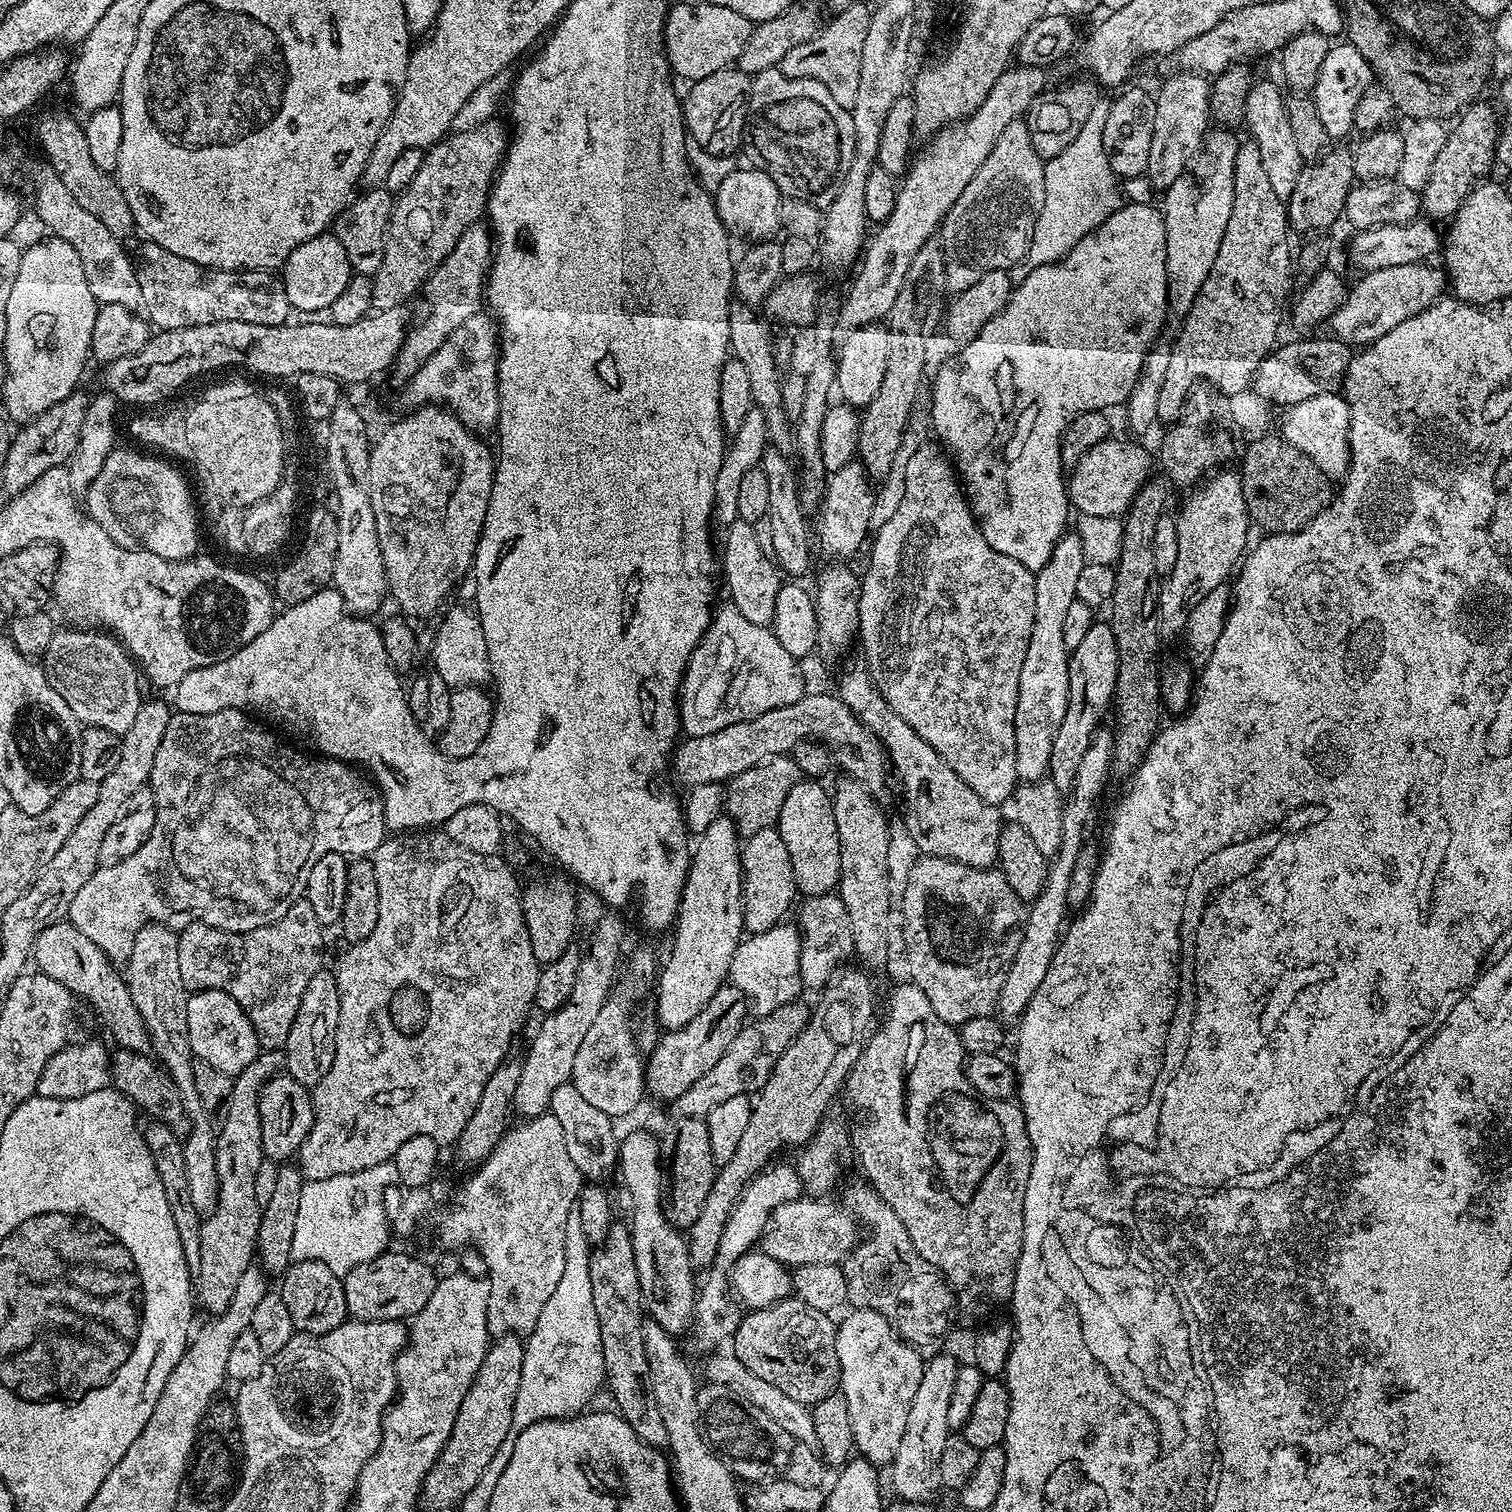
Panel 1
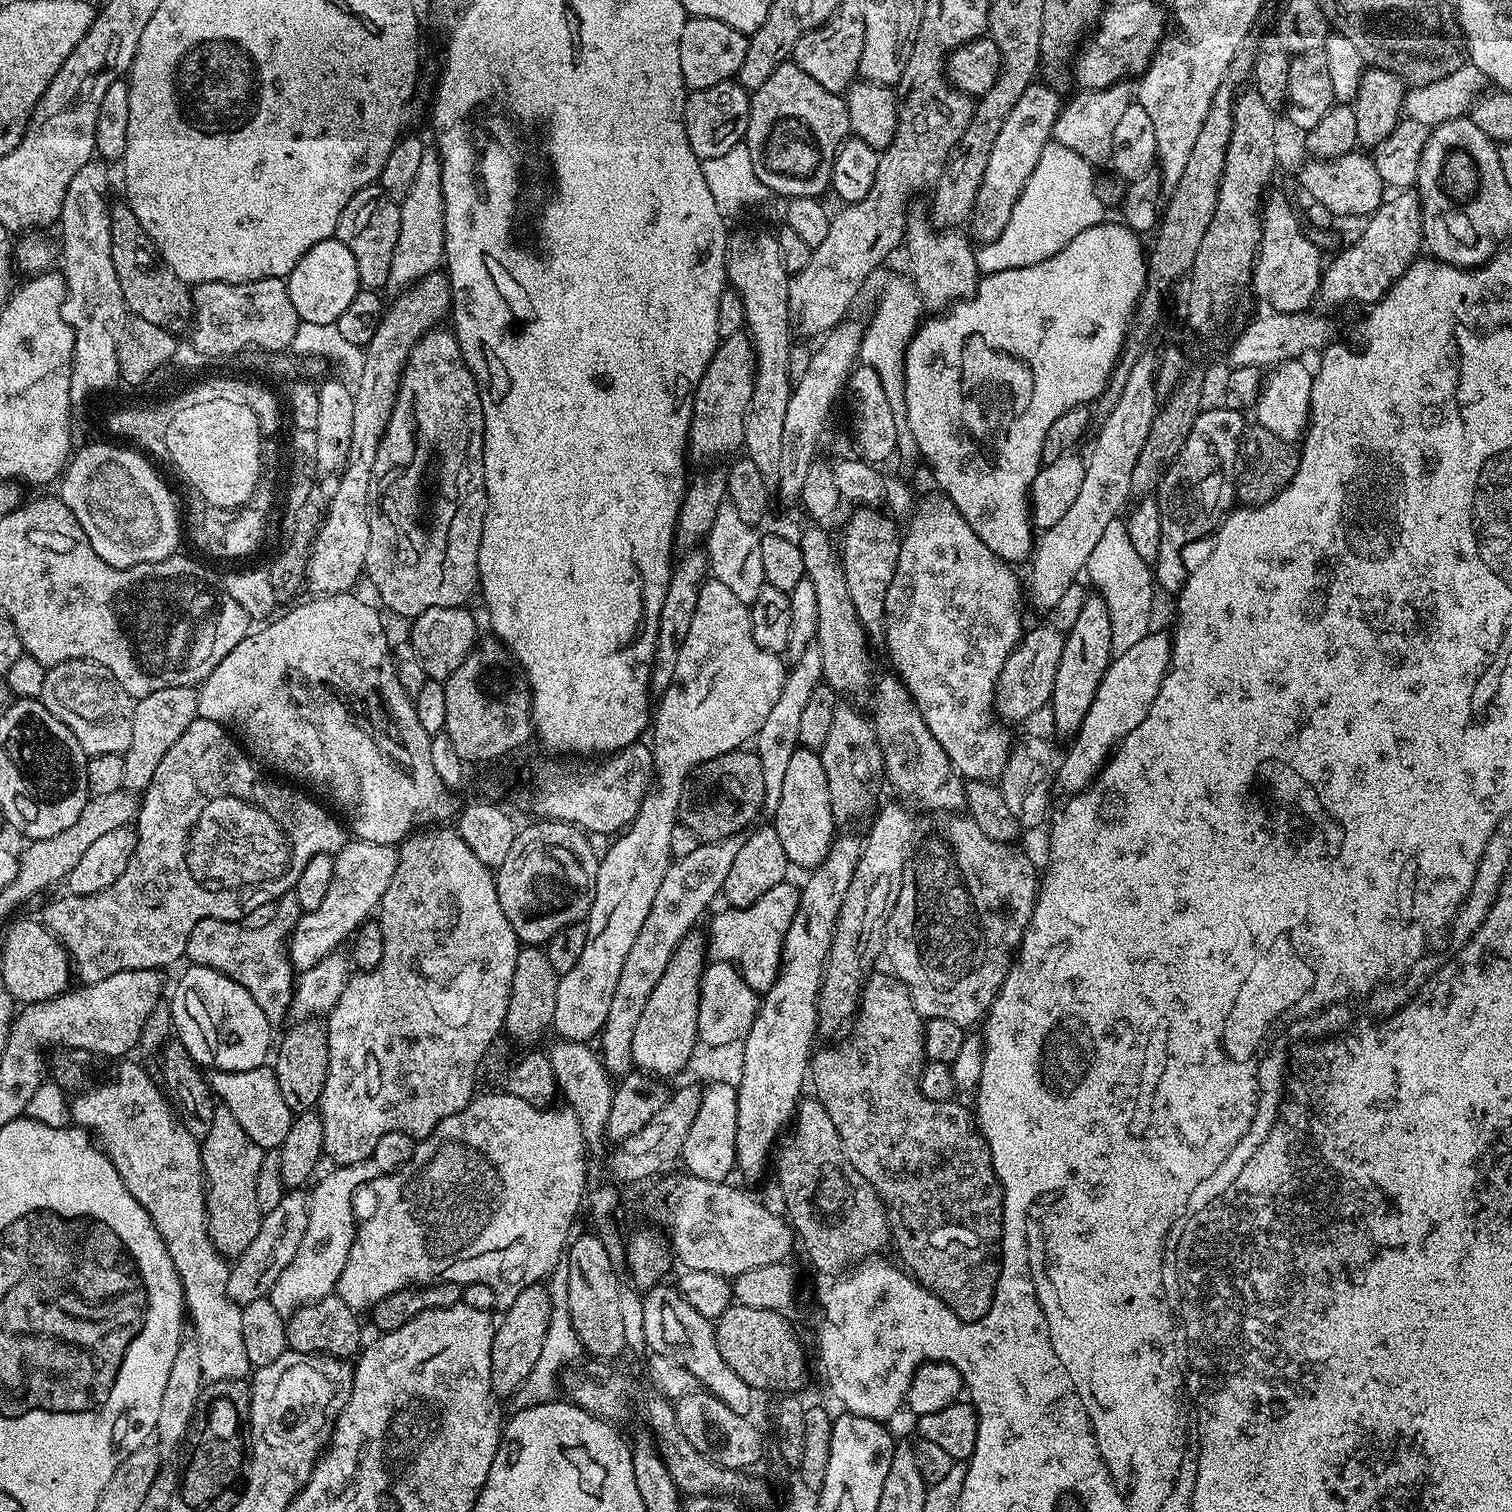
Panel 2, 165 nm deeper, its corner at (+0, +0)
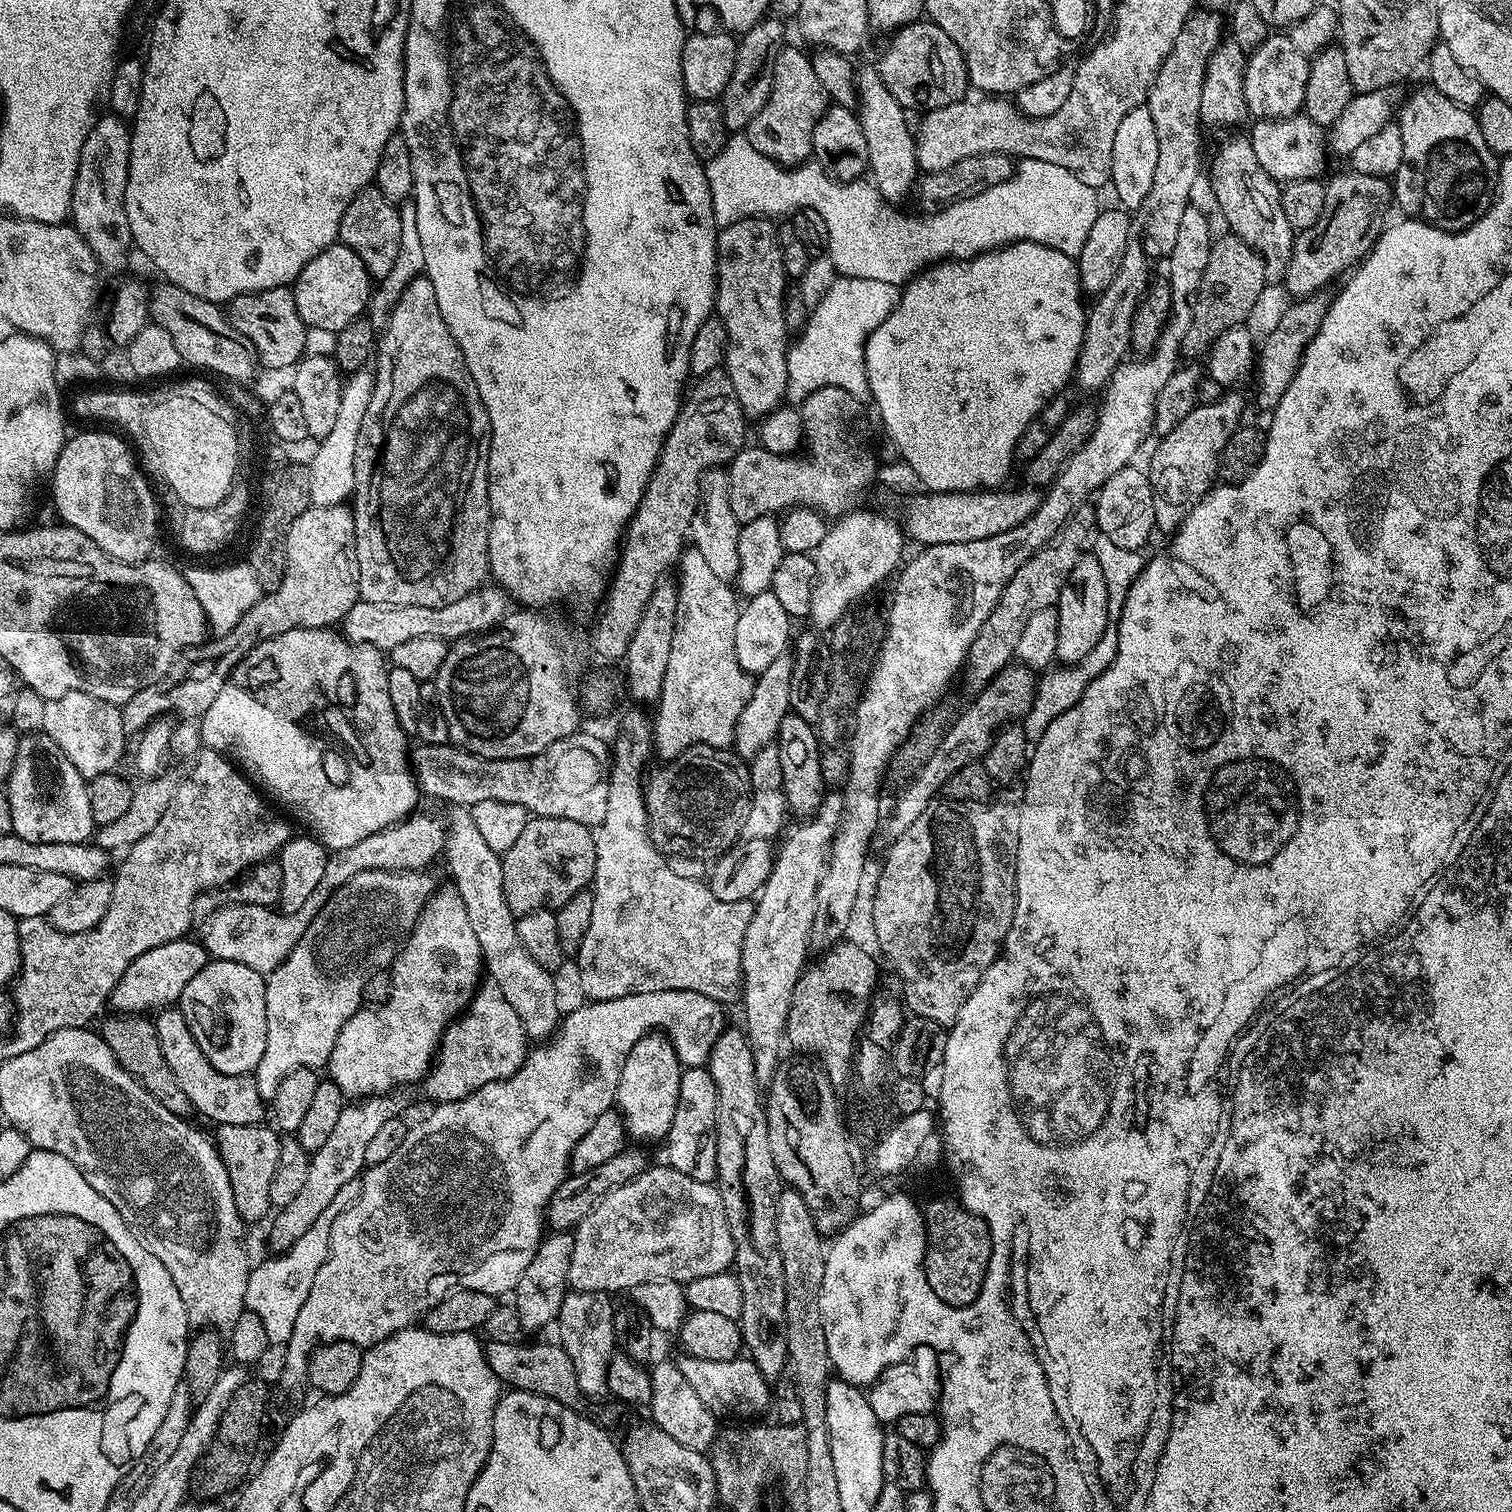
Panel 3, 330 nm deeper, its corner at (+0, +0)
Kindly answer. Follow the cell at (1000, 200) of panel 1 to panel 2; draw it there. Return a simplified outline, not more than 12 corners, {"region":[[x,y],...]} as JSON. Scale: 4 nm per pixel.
{"region":[[1034,82],[1006,114],[970,236],[1002,234],[1062,99]]}

